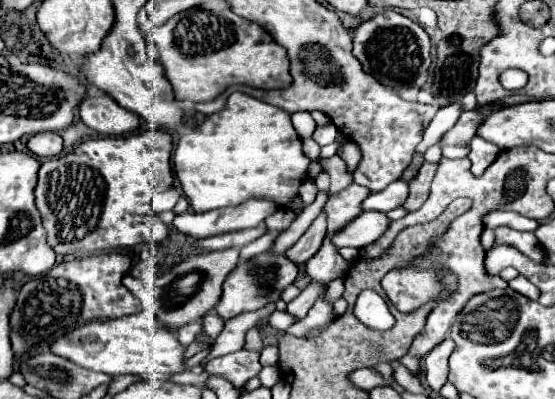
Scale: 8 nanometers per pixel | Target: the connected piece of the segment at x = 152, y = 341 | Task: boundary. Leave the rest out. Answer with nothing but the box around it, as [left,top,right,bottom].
[49,313,183,379]

